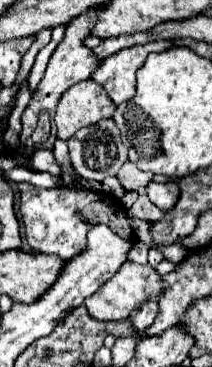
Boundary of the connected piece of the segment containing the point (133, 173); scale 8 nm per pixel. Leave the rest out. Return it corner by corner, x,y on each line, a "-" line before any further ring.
125,162
117,174
117,180
125,190
137,190
141,186
147,186
151,178
153,178
153,172
141,172
133,162

